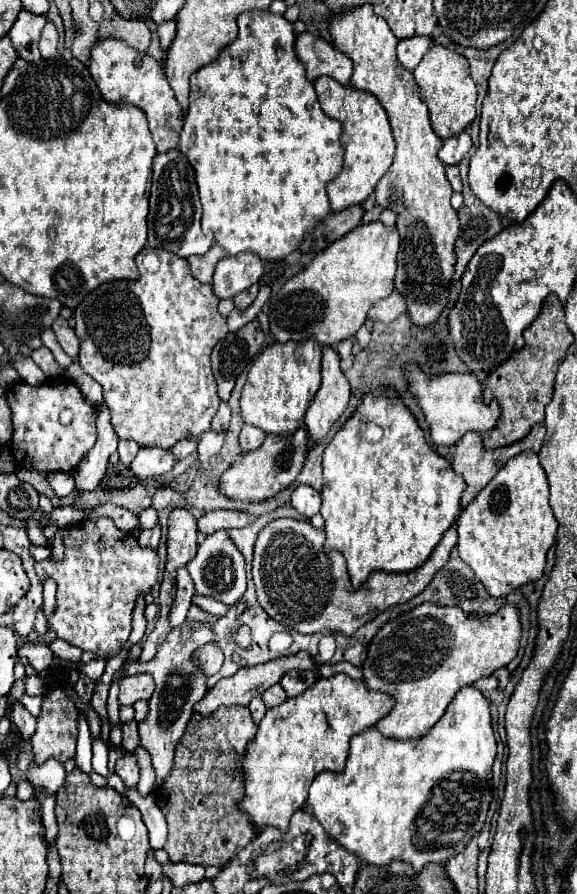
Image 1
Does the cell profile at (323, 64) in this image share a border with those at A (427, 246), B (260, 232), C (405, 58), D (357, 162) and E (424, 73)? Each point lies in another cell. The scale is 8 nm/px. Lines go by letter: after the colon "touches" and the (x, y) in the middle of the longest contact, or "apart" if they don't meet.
A: touches (346, 55)
B: touches (300, 61)
C: apart
D: touches (333, 78)
E: apart

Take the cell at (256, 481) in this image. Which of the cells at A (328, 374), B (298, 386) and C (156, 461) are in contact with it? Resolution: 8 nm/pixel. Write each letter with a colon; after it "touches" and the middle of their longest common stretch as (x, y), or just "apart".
A: touches (307, 430)
B: touches (284, 434)
C: apart

